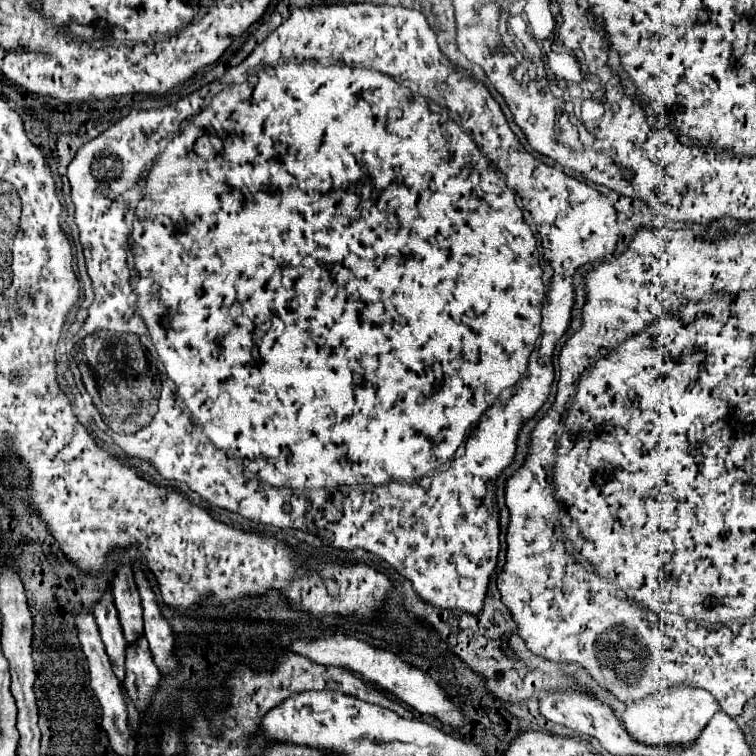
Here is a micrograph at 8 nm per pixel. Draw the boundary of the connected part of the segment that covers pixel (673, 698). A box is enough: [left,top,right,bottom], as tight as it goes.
[619,686,719,748]

